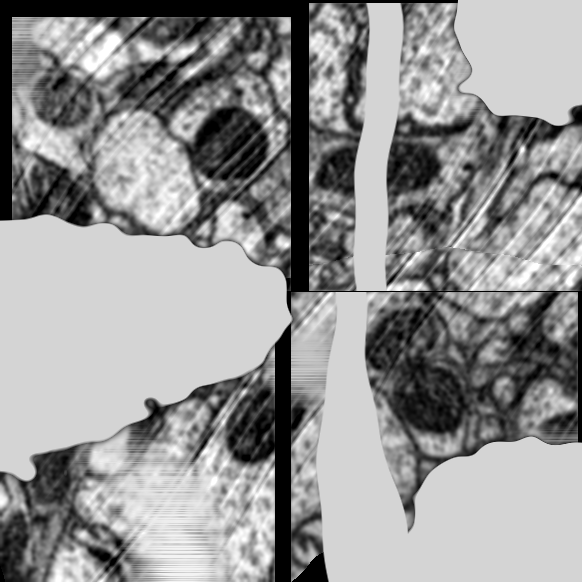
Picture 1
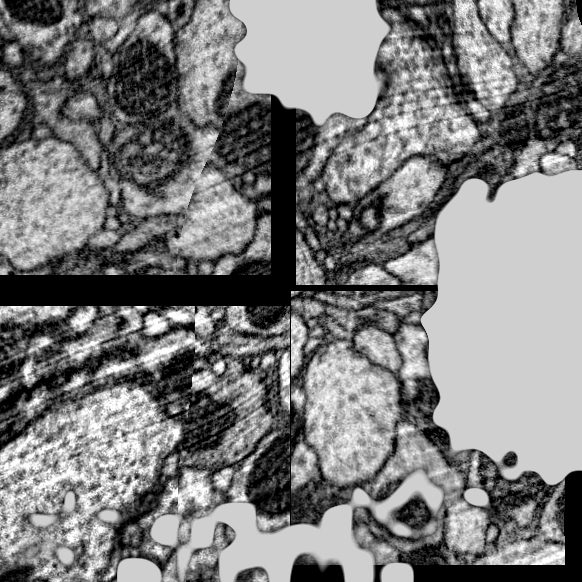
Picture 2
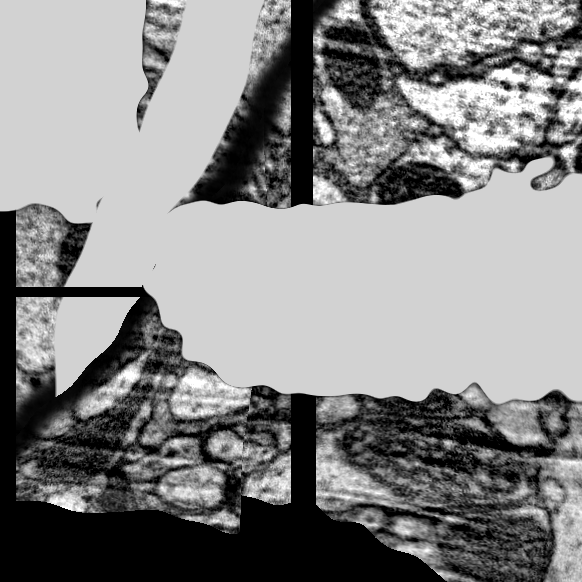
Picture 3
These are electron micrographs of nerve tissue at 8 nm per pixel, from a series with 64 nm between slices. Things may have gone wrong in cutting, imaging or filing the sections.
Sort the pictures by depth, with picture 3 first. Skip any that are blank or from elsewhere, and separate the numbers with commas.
3, 1, 2

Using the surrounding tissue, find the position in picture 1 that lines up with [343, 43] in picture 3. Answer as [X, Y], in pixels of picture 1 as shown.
[428, 166]

